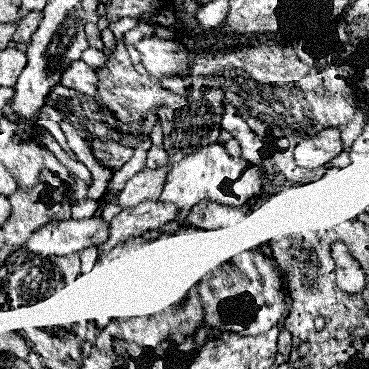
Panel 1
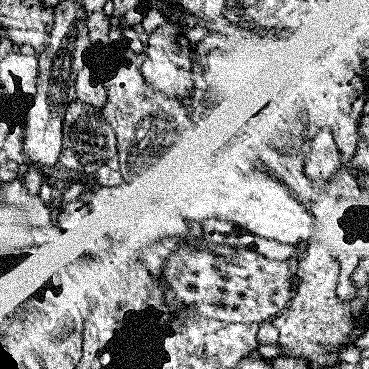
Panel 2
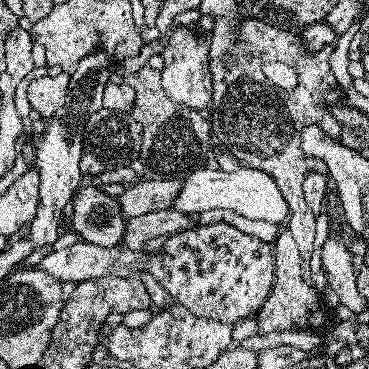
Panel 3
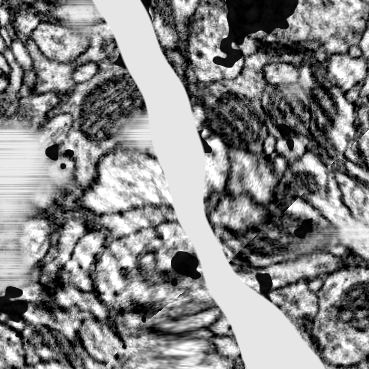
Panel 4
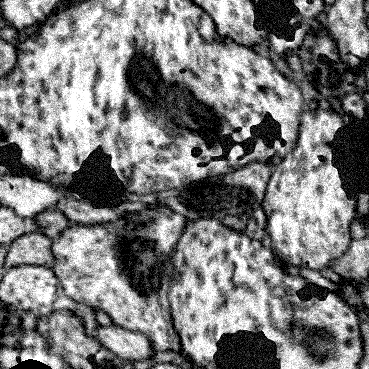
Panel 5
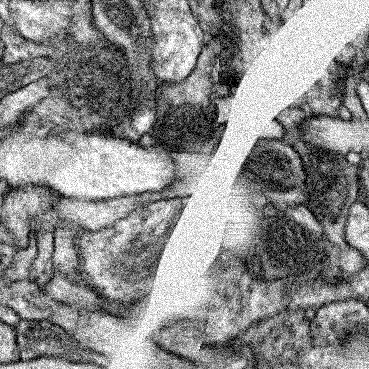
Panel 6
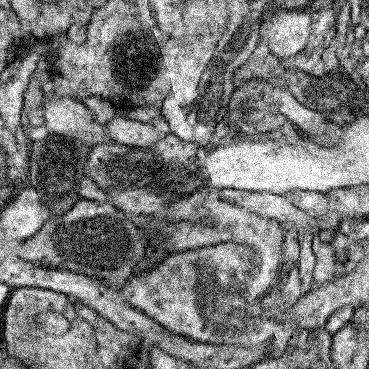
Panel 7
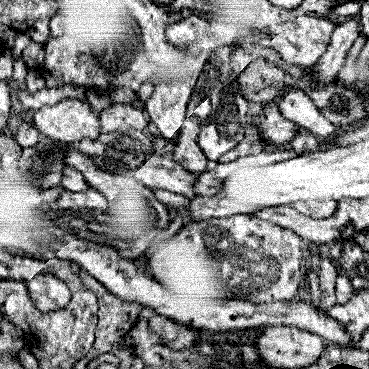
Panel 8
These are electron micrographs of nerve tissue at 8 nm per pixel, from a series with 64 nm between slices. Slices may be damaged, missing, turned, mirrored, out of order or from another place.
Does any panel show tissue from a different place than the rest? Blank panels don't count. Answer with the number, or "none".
5

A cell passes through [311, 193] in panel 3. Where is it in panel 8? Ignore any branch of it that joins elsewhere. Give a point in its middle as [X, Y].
[304, 143]

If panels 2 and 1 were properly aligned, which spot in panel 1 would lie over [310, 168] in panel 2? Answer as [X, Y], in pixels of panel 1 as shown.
[307, 149]

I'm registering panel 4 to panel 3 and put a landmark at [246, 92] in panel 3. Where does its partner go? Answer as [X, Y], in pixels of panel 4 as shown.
[118, 83]

